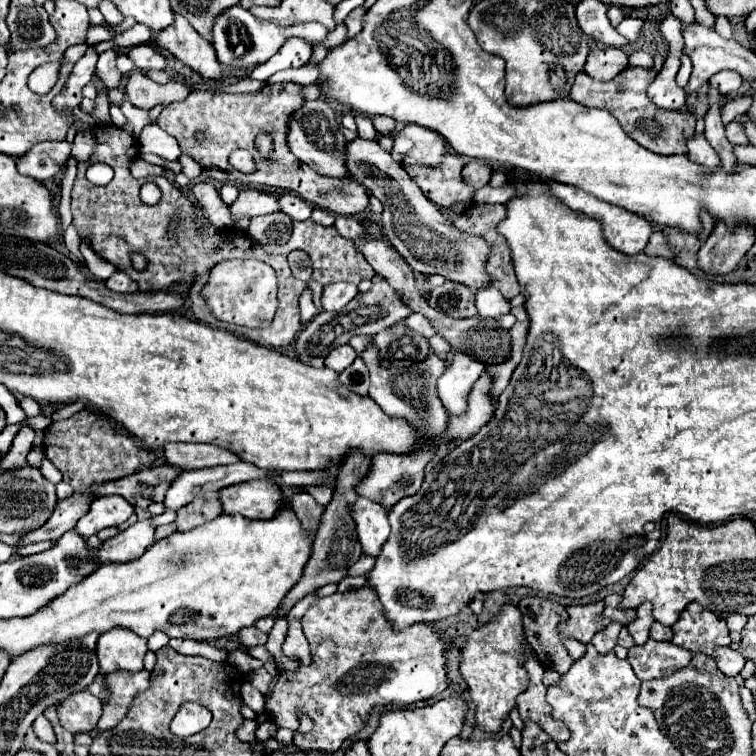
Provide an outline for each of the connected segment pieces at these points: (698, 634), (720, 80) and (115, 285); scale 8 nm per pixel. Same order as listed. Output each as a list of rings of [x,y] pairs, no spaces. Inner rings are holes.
[[[696,601],[680,613],[680,619],[672,625],[672,633],[670,643],[688,651],[702,651],[706,655],[712,655],[718,645],[730,645],[726,621]]]
[[[724,71],[724,73],[716,73],[712,75],[710,79],[712,85],[716,85],[720,89],[720,93],[730,93],[730,91],[736,91],[742,83],[742,77],[736,73],[736,71]]]
[[[118,269],[110,275],[110,279],[106,279],[106,287],[112,289],[112,291],[118,291],[118,293],[134,293],[134,291],[138,291],[136,281],[132,281],[124,271],[118,271]]]

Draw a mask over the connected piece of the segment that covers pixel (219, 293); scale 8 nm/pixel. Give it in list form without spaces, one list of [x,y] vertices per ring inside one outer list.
[[[236,261],[216,265],[208,273],[208,283],[202,287],[202,297],[212,315],[220,321],[244,327],[268,327],[276,313],[276,273],[262,261]]]

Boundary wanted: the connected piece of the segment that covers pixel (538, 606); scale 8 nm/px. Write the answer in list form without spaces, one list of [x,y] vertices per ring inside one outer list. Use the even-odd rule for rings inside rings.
[[[522,597],[518,607],[522,611],[526,639],[532,645],[544,669],[566,673],[574,659],[562,647],[562,641],[556,629],[560,621],[568,619],[566,607],[544,597]]]

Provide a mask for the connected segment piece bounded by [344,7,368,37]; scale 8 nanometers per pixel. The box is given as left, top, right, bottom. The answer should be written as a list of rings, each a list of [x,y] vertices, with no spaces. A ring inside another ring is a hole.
[[[356,7],[354,11],[350,11],[350,15],[346,17],[346,27],[348,27],[348,37],[354,37],[358,31],[360,31],[360,27],[362,27],[362,17],[366,15],[366,7]]]

